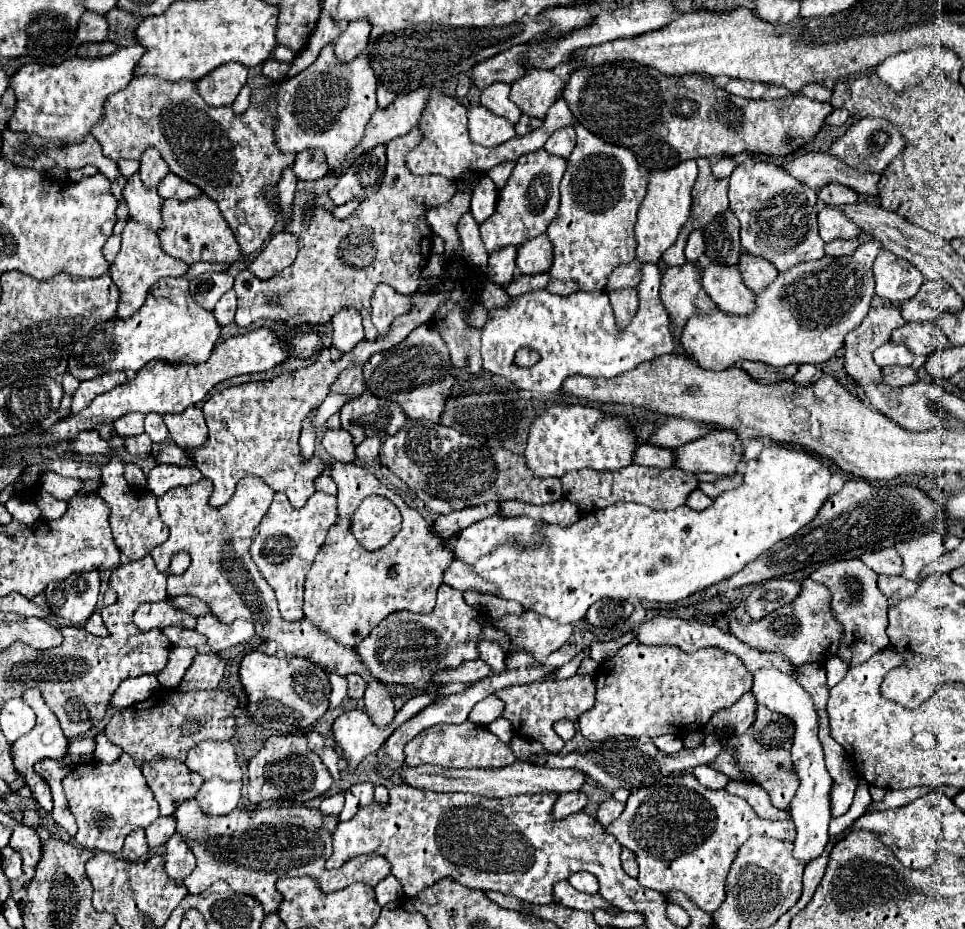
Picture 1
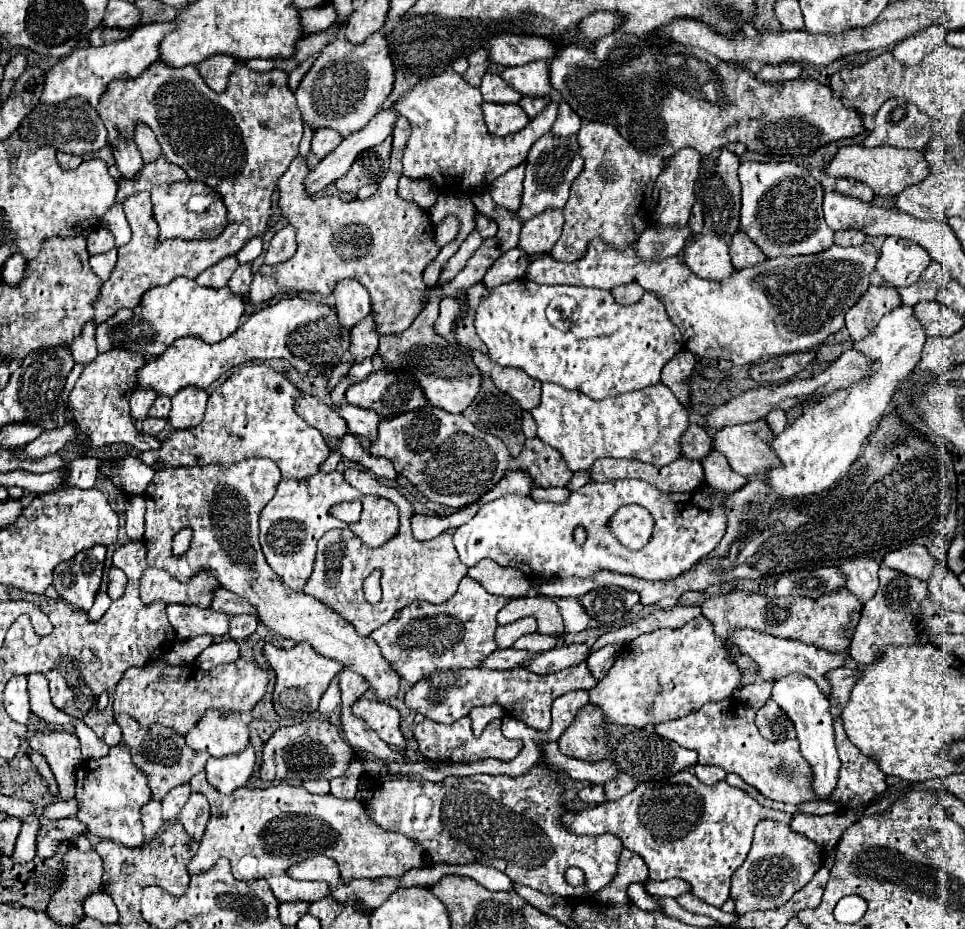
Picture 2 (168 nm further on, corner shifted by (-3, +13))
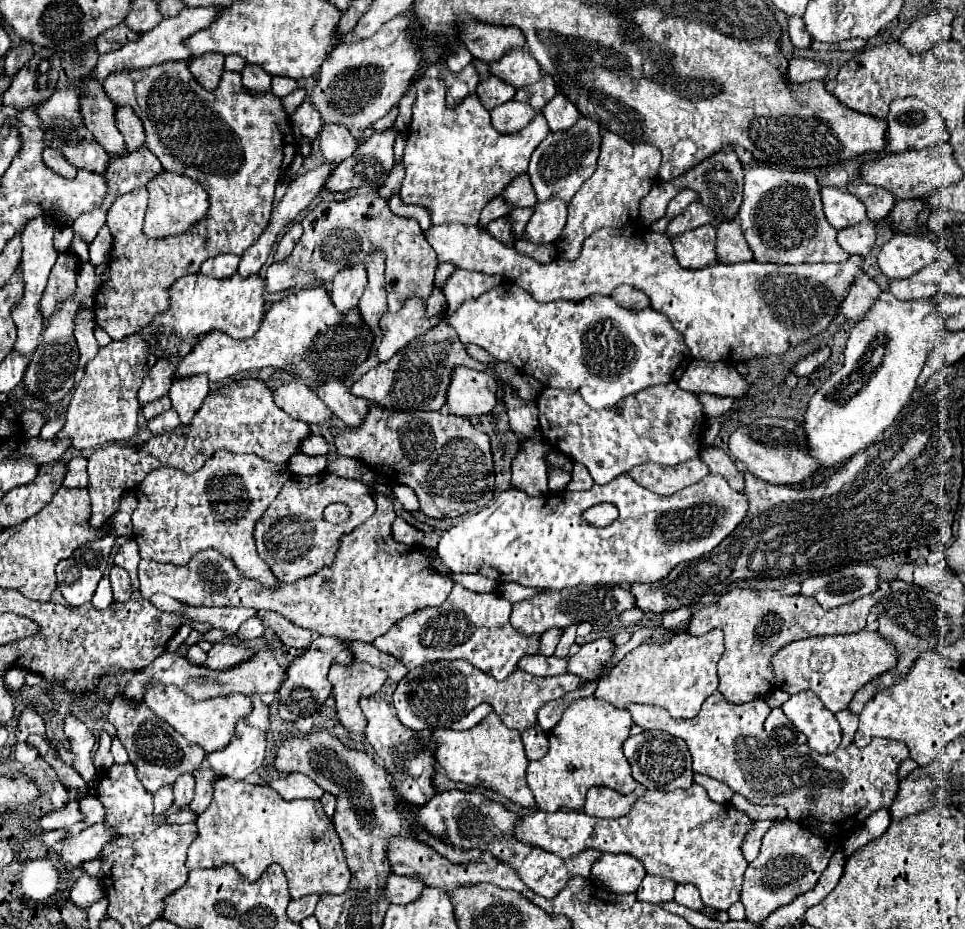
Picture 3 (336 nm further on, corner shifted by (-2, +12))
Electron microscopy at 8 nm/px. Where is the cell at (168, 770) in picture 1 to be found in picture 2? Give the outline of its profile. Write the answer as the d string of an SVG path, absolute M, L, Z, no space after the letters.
M115 716L115 722L123 730L123 742L131 748L135 766L141 768L149 778L153 800L163 800L167 792L187 784L195 774L205 770L205 764L209 760L207 752L195 752L187 748L185 738L179 734L173 734L169 728L163 728L163 726L143 728L131 716Z

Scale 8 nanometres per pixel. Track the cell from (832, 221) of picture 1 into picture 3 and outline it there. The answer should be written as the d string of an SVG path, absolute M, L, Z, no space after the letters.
M824 187L822 203L824 203L826 219L834 229L852 227L866 219L866 207L854 195L850 195L846 189Z

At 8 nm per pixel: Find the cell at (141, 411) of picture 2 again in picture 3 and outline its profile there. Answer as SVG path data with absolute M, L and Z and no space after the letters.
M158 359L156 365L148 371L148 375L146 375L146 379L138 391L140 405L146 405L148 401L154 401L154 399L166 395L170 385L172 385L174 371L176 371L176 365L172 365L166 359Z

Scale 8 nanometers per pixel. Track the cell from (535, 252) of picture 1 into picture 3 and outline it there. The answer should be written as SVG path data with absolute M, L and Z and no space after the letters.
M554 197L534 207L534 213L526 225L526 239L536 243L552 243L560 237L568 217L568 205Z

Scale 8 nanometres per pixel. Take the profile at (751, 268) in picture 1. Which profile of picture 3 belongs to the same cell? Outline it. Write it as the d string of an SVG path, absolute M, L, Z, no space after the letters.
M738 219L722 221L716 227L716 255L718 255L718 261L728 261L728 263L752 259L750 247L740 231Z

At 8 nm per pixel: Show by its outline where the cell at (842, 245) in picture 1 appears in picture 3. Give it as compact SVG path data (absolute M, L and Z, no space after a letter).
M866 219L860 225L846 227L838 231L838 245L848 251L850 255L862 255L866 257L876 241L876 225Z

